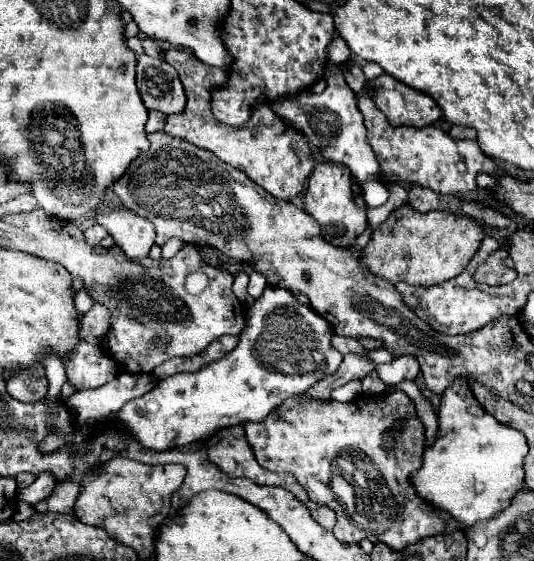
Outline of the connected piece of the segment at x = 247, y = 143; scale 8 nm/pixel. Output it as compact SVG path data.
M170 48L170 50L166 50L164 58L180 74L180 80L182 80L186 96L188 96L186 112L180 112L178 116L168 116L168 120L166 120L164 130L170 132L170 136L182 138L198 148L206 148L206 150L214 152L220 160L242 170L252 182L262 186L266 192L270 192L278 200L292 200L292 198L304 194L306 182L314 170L314 156L308 148L306 138L296 128L292 128L288 124L282 126L282 122L270 124L270 126L266 126L262 122L262 130L248 128L248 126L234 128L234 126L218 122L210 110L210 102L212 102L210 92L214 92L214 88L216 90L222 88L228 80L228 74L214 66L202 64L186 48Z

